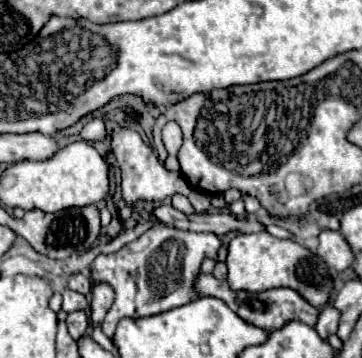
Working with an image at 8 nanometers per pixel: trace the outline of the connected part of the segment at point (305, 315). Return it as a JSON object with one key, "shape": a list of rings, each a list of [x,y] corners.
{"shape":[[[198,275],[198,285],[196,289],[200,291],[200,297],[218,297],[222,299],[234,313],[238,313],[242,319],[270,331],[278,331],[280,327],[284,327],[284,323],[288,323],[288,319],[296,319],[300,323],[308,323],[308,327],[316,325],[318,319],[318,307],[314,307],[312,303],[308,303],[298,291],[292,291],[290,287],[280,287],[280,289],[270,289],[270,291],[262,291],[262,293],[250,293],[250,291],[232,291],[228,287],[226,281],[218,281],[212,275]]]}

